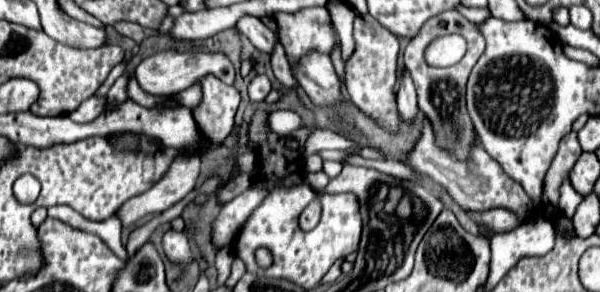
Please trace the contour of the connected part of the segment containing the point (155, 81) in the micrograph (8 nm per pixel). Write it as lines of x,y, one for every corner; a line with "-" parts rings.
160,51
148,59
144,59
138,67
136,67
134,75
140,83
140,87
148,93
154,93
154,95
174,95
174,93
180,93
188,87
192,87
202,75
216,75
218,79
222,79
224,83
234,83
234,65
232,61
224,55
224,53
206,53
206,51
184,51
184,53
178,53
178,51

